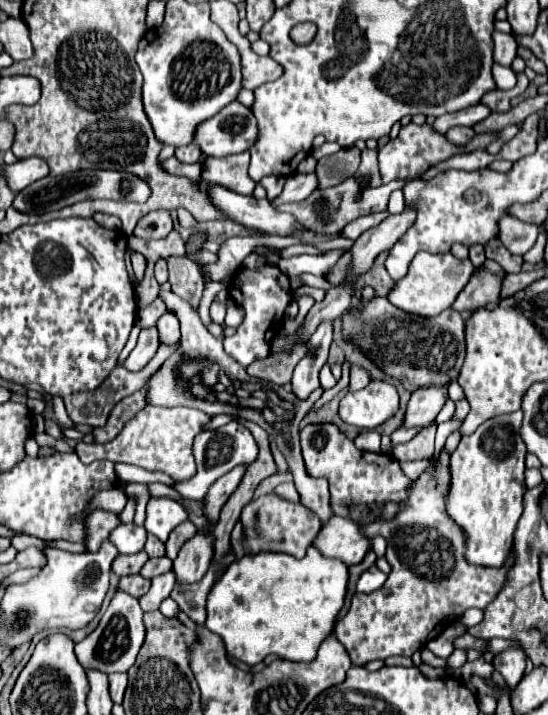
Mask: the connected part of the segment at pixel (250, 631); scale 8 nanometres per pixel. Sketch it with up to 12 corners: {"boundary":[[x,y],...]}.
{"boundary":[[247,552],[205,626],[249,666],[311,662],[347,594],[343,562]]}

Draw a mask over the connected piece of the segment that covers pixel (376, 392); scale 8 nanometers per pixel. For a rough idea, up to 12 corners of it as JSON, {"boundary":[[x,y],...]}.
{"boundary":[[369,382],[341,398],[339,416],[375,428],[395,414],[399,394]]}

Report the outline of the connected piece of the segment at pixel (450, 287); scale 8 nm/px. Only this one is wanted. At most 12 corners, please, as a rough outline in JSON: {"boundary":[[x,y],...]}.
{"boundary":[[423,252],[387,300],[431,318],[453,304],[471,260]]}

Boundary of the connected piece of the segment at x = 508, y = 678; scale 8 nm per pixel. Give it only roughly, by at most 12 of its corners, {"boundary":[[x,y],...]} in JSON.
{"boundary":[[505,650],[493,660],[513,690],[525,672],[525,654]]}

